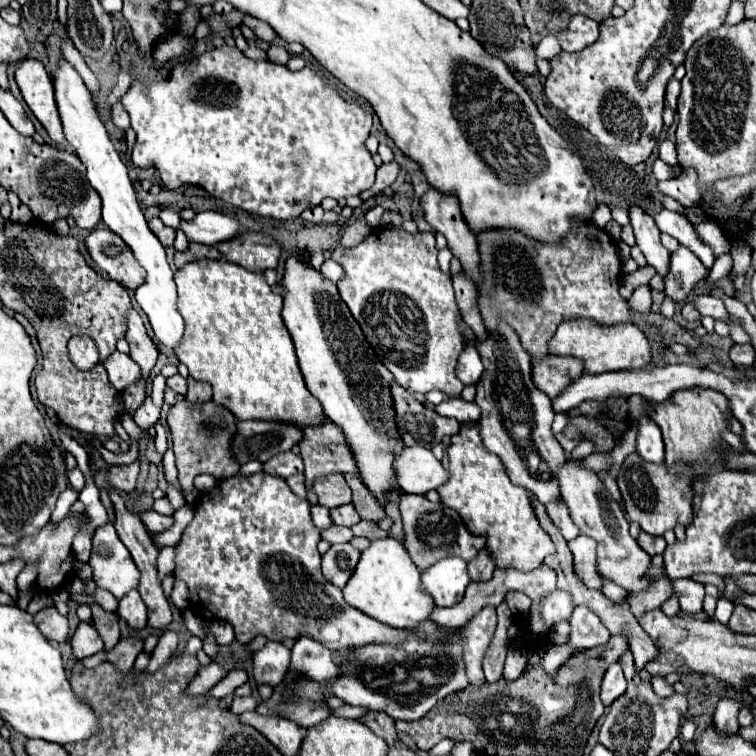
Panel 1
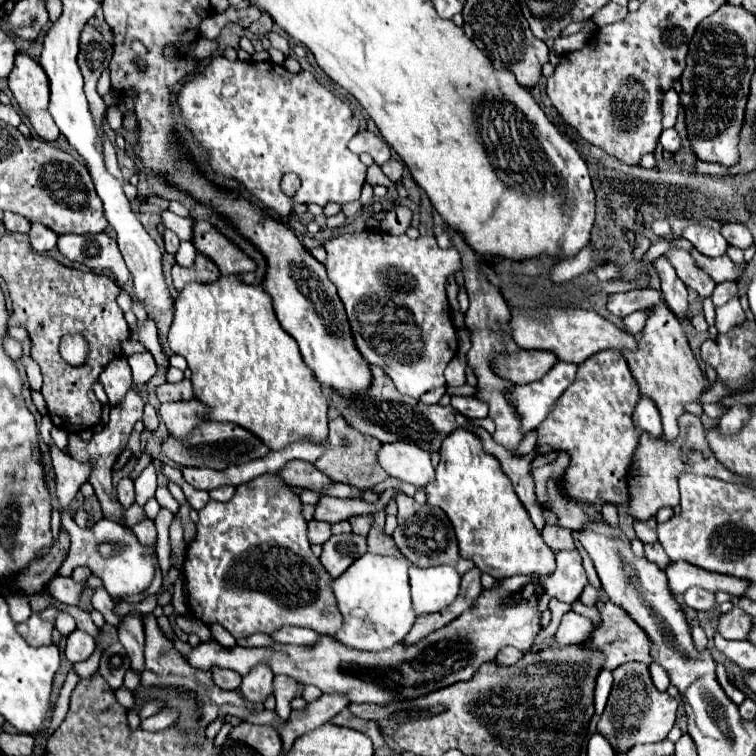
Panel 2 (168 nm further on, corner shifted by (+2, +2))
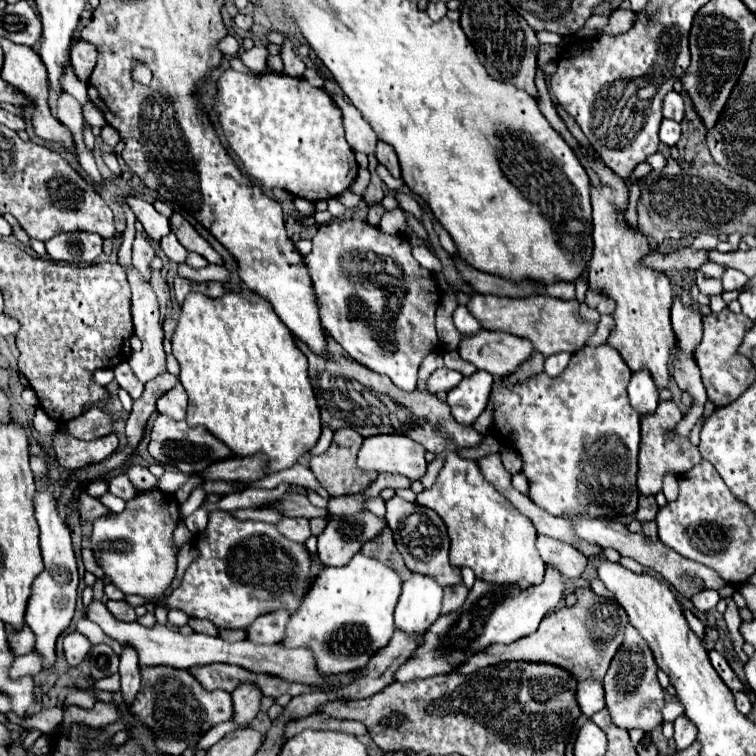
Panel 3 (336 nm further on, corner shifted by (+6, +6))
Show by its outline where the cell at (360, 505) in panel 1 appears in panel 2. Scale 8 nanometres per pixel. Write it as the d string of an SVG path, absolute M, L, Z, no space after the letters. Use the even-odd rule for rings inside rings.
M384 510L374 512L372 516L374 516L374 522L372 522L372 528L370 528L370 534L368 534L368 550L376 552L376 554L400 556L400 550L396 548L394 540L384 534L384 518L386 518Z

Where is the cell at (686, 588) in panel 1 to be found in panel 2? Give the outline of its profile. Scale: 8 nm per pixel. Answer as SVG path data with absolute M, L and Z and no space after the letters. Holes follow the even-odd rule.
M688 588L684 592L684 602L694 610L712 610L716 606L714 596L702 588Z

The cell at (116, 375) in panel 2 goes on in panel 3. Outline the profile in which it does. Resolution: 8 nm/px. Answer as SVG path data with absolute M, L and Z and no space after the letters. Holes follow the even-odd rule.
M90 408L78 420L74 418L66 424L60 424L58 432L60 430L64 430L80 440L96 440L100 436L112 434L112 422L110 422L110 414L106 410Z

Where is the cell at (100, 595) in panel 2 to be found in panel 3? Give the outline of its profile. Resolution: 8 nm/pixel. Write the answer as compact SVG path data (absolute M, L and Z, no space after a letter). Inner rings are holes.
M108 600L108 602L106 602L106 608L108 608L118 620L122 620L122 622L134 622L134 620L136 620L134 608L132 608L128 602L124 602L124 600L118 600L118 602Z

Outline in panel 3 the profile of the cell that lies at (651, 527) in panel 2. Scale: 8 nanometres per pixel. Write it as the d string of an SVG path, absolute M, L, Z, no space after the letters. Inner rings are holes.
M640 496L640 504L638 504L638 510L636 510L636 520L648 522L648 520L654 520L656 514L658 514L656 498L654 496Z

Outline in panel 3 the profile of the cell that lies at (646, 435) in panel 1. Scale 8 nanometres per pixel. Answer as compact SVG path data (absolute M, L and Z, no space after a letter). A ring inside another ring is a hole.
M646 368L632 374L630 386L628 386L628 396L630 396L630 404L634 406L634 410L640 416L656 410L658 390L656 390L656 384L654 384L654 380Z

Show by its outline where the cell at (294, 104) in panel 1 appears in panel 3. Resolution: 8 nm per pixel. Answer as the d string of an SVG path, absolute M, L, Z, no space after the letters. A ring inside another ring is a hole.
M230 68L218 82L218 104L222 104L218 116L230 148L240 156L248 176L260 182L266 192L280 186L294 196L318 202L342 194L354 182L358 168L354 152L344 138L342 112L322 88L310 86L304 78L282 74L242 74Z

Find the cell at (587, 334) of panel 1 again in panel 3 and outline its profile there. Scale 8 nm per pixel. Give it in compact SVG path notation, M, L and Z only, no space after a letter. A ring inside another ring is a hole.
M472 294L470 302L466 304L468 312L480 322L486 330L500 330L514 334L518 338L526 338L532 342L534 350L542 352L544 356L558 354L558 352L578 352L584 342L596 332L596 324L584 322L578 316L578 302L576 300L558 300L546 294L534 294L528 298L510 298L510 296L494 296L494 294Z

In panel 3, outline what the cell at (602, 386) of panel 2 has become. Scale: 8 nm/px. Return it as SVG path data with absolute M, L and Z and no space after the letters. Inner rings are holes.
M602 344L598 348L582 348L580 352L576 352L566 370L552 378L546 376L544 372L528 378L526 382L514 384L514 386L504 386L504 378L494 380L492 392L490 392L490 402L494 404L494 412L492 412L492 424L496 428L498 438L502 438L502 442L506 442L508 446L512 446L514 450L518 450L518 454L522 456L522 474L528 478L530 490L528 490L528 498L540 506L542 510L546 510L552 516L562 516L562 518L576 518L576 516L590 516L590 518L616 518L616 516L626 516L626 514L634 514L638 508L638 486L636 486L636 458L638 458L638 444L640 444L640 414L630 406L628 402L628 380L630 380L632 372L630 368L620 360L620 354L614 348L608 348L608 344Z

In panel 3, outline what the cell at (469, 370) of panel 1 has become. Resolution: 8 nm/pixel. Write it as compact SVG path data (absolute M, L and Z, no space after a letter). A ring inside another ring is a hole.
M440 368L440 370L436 370L436 372L430 374L430 378L426 380L426 384L428 384L428 392L438 394L438 392L452 390L460 380L462 380L460 372L450 370L450 368Z

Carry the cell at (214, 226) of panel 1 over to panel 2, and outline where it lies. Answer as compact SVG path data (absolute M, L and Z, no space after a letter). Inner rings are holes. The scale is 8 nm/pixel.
M170 210L162 212L162 226L166 226L172 232L176 232L180 240L192 240L192 236L194 236L194 222L196 220L192 216L182 218L182 216L176 216Z

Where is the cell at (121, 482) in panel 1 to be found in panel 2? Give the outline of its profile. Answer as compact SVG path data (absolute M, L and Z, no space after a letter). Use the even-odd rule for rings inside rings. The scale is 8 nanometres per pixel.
M122 478L118 484L118 500L124 508L128 508L134 502L134 482L130 478Z

